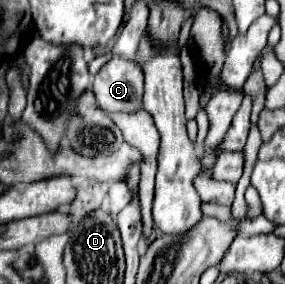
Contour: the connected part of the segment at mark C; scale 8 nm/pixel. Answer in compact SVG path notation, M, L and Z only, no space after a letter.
M112 57L98 73L94 79L94 95L98 105L106 113L132 113L134 105L142 105L142 93L144 93L144 73L138 63Z

